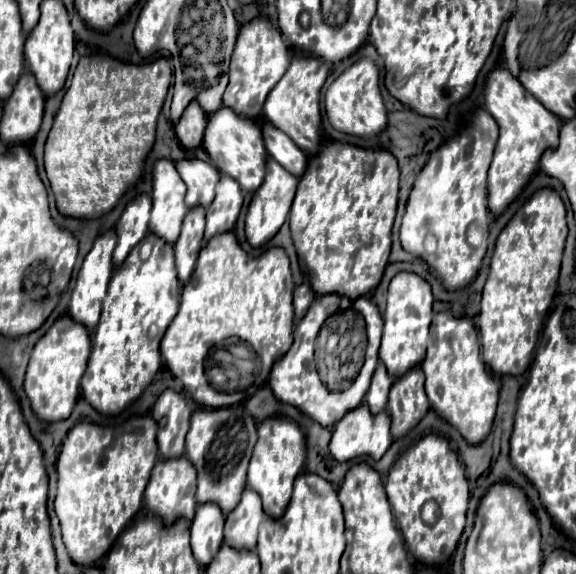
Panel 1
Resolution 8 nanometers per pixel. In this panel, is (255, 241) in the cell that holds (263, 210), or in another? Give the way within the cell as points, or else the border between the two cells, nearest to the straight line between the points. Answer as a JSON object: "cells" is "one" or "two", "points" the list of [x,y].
{"cells":"one","points":[[270,224]]}

